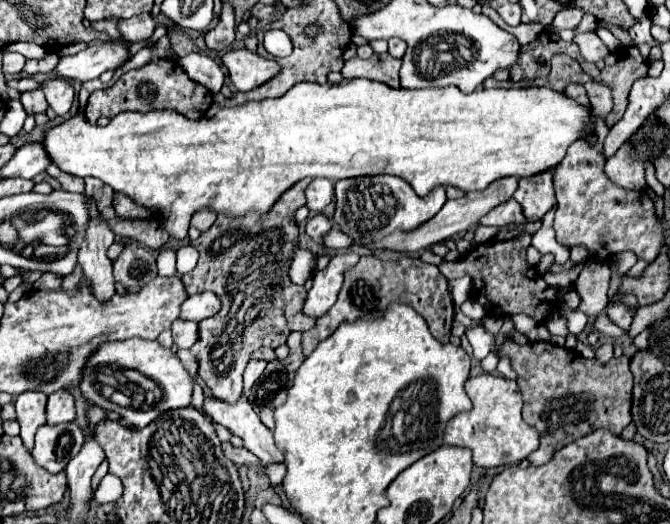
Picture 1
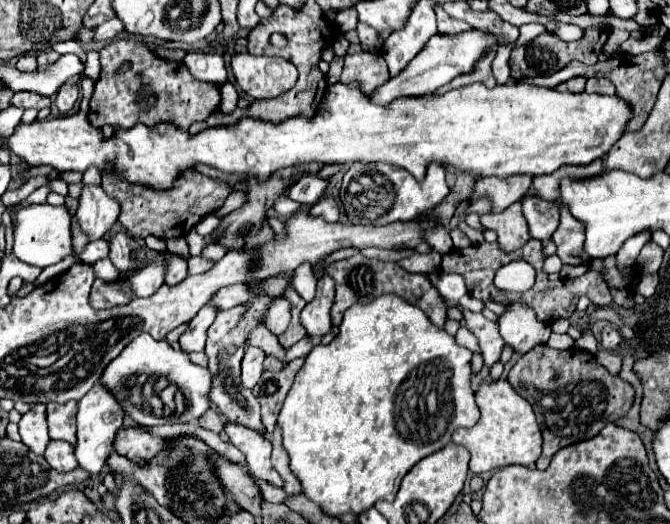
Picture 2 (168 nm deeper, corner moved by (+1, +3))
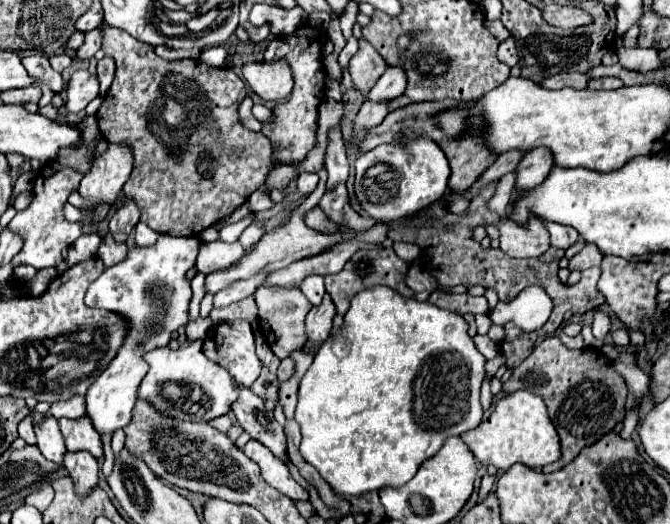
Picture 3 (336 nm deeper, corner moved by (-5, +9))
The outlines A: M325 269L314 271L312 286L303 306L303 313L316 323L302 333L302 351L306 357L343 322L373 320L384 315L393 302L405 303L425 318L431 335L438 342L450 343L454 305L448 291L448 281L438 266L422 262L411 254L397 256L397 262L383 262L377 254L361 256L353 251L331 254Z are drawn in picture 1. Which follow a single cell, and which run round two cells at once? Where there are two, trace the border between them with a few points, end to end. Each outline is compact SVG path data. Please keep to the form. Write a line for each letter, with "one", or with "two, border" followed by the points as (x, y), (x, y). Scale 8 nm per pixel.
A: two, border (360, 259), (343, 273), (343, 280), (336, 299), (329, 309), (315, 320)

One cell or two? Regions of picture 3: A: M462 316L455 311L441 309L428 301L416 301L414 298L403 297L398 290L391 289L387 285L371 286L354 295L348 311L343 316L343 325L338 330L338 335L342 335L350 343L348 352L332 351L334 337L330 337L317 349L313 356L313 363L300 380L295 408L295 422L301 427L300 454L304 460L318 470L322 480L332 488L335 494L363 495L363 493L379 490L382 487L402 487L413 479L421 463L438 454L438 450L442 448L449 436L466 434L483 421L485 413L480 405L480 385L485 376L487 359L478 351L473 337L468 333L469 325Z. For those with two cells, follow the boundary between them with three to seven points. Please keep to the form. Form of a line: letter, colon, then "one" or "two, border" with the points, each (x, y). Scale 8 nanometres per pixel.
A: one

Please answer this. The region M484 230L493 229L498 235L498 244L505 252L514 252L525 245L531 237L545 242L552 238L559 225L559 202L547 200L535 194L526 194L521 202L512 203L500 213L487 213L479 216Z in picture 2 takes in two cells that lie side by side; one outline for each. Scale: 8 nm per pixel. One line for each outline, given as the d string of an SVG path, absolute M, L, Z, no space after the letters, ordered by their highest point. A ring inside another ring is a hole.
M526 194L521 199L521 209L528 222L530 236L541 242L550 240L559 225L559 202Z
M521 202L512 203L500 213L479 216L479 221L484 230L493 229L498 234L497 242L505 252L519 250L531 238Z

